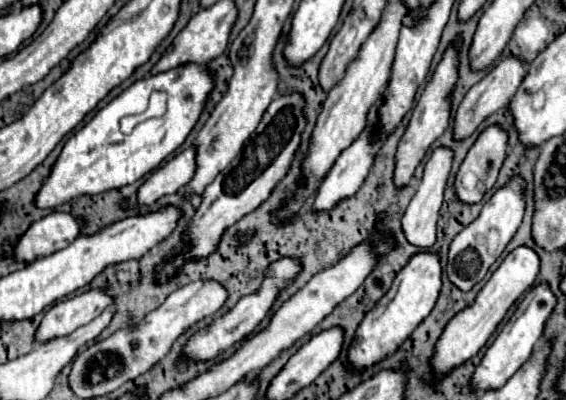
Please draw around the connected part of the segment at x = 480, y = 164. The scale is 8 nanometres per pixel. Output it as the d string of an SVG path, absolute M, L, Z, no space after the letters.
M487 127L475 145L469 149L465 161L455 175L455 195L461 203L473 205L495 185L497 173L503 165L507 149L507 135L501 127Z

